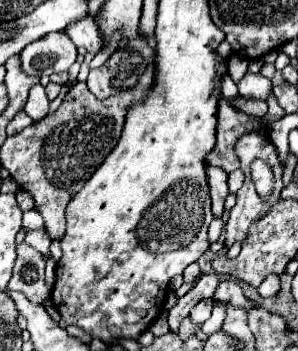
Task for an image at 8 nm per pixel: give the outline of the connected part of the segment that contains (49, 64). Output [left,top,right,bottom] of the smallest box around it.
[21,31,77,75]

